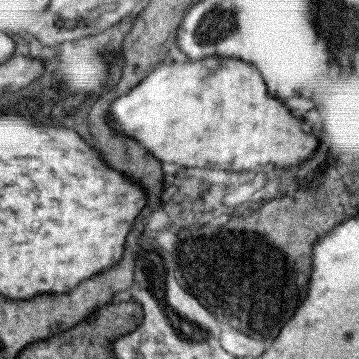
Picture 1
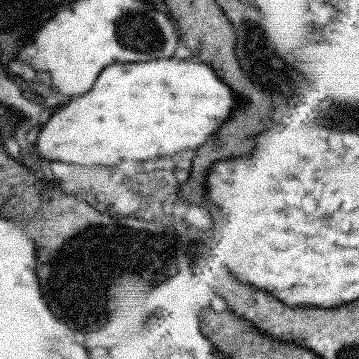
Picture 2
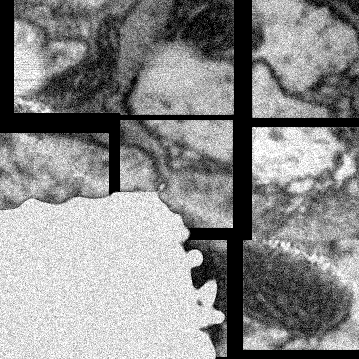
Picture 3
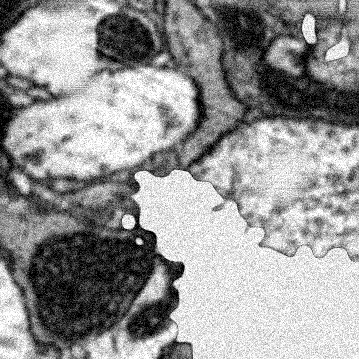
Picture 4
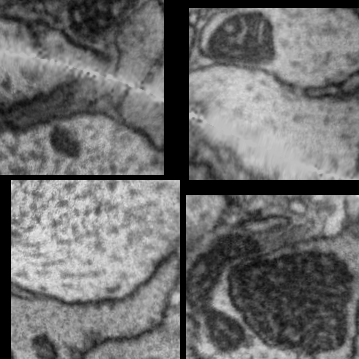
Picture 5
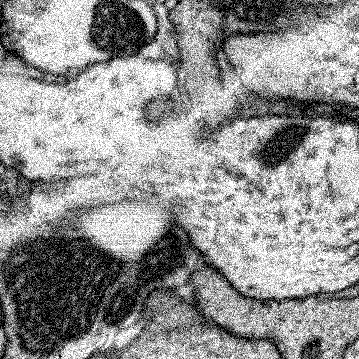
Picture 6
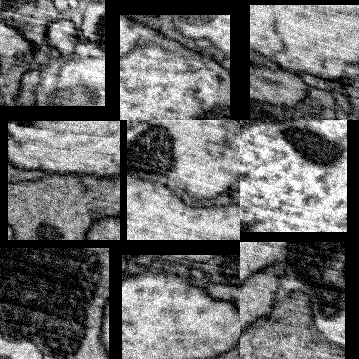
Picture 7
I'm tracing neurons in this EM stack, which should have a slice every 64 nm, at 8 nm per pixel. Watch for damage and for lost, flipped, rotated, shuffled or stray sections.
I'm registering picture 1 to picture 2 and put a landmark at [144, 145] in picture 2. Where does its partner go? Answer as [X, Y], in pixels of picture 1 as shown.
[218, 155]

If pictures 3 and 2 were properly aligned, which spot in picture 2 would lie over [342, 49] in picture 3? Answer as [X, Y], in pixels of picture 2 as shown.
[27, 49]

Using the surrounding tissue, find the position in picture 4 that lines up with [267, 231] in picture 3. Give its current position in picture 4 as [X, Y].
[98, 218]

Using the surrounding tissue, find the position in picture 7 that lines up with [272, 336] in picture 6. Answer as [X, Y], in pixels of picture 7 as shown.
[93, 212]

